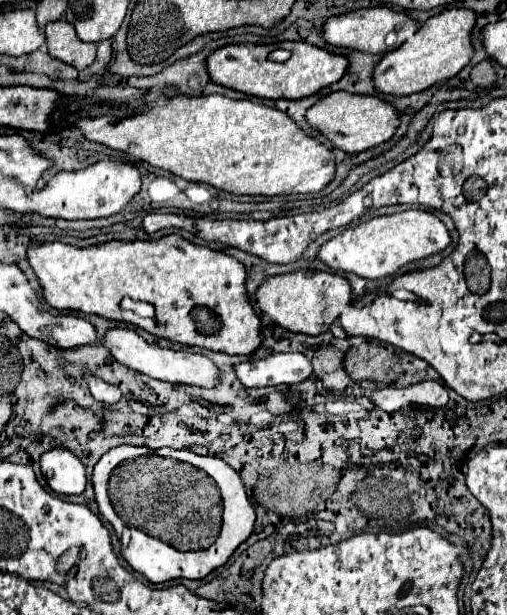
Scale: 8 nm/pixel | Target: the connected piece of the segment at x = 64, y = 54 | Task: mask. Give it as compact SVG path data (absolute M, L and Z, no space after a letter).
M67 20L49 22L45 26L45 36L47 36L45 44L51 56L75 68L87 68L89 64L93 64L95 54L97 54L97 44L83 42L77 36L77 30L73 28L71 22Z

